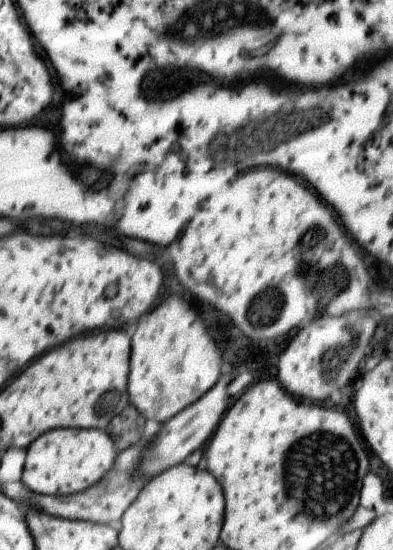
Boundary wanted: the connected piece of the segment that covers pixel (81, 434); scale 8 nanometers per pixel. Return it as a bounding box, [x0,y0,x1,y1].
[21,429,116,496]

